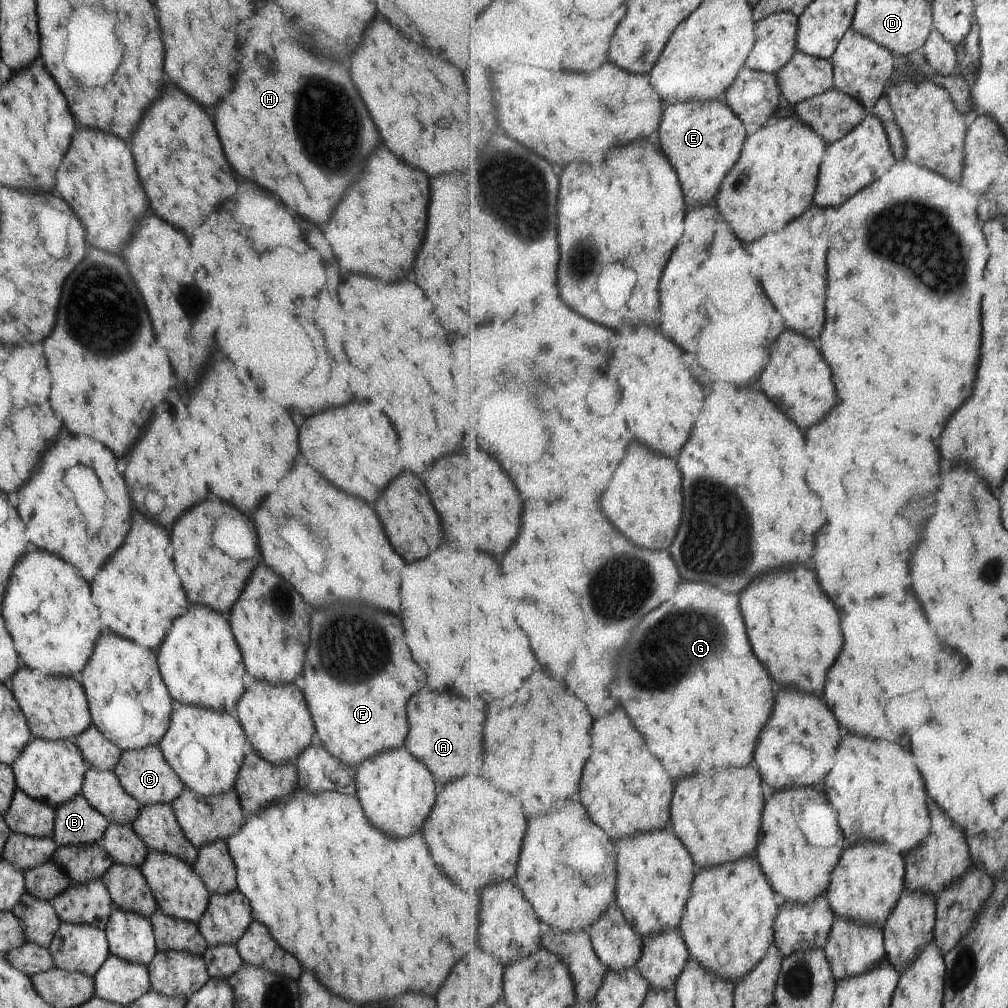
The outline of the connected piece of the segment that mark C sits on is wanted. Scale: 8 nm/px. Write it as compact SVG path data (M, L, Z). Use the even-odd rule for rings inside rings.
M149 744L137 750L121 750L112 772L117 776L121 788L126 794L137 800L140 808L145 804L156 804L157 802L170 804L173 798L177 798L177 794L183 790L184 786L177 774L173 773L173 768L165 761L158 744Z

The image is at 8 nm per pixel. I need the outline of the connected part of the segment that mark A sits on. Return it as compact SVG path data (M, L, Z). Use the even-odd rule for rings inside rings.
M417 694L415 702L407 702L409 732L405 750L421 760L435 778L437 790L449 780L463 774L479 774L483 768L483 724L487 704L481 698L457 698L447 694Z

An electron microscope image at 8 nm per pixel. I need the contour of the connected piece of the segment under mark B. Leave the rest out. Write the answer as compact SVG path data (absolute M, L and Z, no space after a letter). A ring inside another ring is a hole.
M78 793L54 808L52 838L57 846L99 842L107 824L107 818Z

